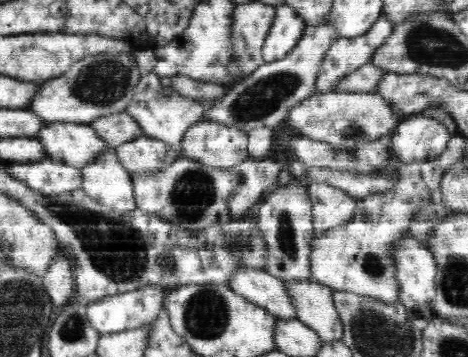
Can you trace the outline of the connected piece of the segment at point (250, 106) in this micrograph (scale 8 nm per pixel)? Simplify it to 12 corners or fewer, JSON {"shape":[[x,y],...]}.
{"shape":[[330,24],[307,25],[284,58],[236,80],[206,119],[279,129],[318,93]]}

